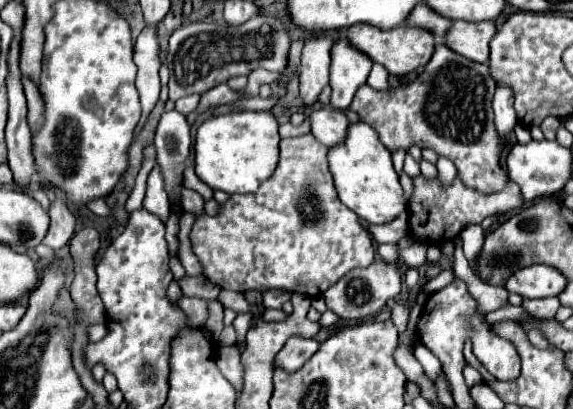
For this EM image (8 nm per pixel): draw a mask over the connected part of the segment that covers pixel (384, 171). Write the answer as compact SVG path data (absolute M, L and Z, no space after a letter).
M358 121L348 125L348 135L340 145L330 147L328 151L328 167L334 179L334 189L340 201L350 207L360 219L372 225L382 225L396 219L406 209L404 191L400 187L400 179L392 167L392 155L378 139L378 133Z

